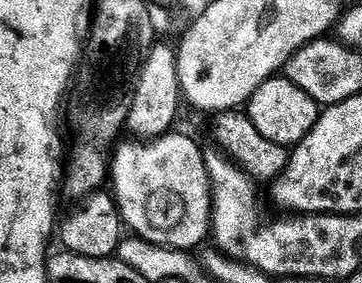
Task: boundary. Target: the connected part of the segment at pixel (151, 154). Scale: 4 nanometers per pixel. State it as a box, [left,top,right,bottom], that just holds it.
[108,131,211,251]

